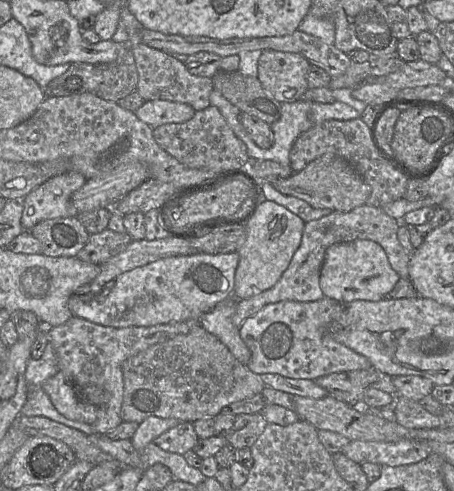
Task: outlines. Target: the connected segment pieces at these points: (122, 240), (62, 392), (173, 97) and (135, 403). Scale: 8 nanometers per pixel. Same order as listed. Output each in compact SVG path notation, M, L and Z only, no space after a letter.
M107 228L90 235L88 242L76 257L84 262L101 265L123 252L131 242L127 232L117 233Z
M62 372L42 383L55 409L66 418L92 425L97 418L97 406L81 400L75 388Z
M143 42L132 47L138 72L137 91L145 101L167 100L185 103L195 111L210 106L210 94L214 90L212 78L191 74L186 65L177 57L152 48Z
M200 325L129 357L122 364L122 374L124 392L121 418L123 421L138 424L149 416L175 418L191 423L201 418L215 418L225 406L251 398L261 393L266 386L261 375L239 362L217 337Z

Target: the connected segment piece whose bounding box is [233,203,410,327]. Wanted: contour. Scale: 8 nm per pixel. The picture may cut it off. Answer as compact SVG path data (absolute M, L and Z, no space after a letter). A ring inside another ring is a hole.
M366 203L349 212L332 211L329 215L305 223L300 246L281 278L268 290L250 298L238 300L233 316L234 325L241 327L246 319L271 303L284 300L312 302L322 299L324 294L320 288L320 271L327 248L336 243L358 239L372 240L384 249L392 269L398 273L400 278L409 279L410 255L402 247L397 237L400 223L401 221L386 214L382 208L369 206Z

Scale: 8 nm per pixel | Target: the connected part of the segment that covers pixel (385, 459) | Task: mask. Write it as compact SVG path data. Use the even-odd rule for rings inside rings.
M412 440L398 442L350 441L343 447L342 453L358 464L366 462L380 466L403 466L414 464L430 454L425 444Z

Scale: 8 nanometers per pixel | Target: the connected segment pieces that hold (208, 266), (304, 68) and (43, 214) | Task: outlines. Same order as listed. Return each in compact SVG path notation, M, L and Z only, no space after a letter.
M239 253L171 256L134 268L107 283L95 295L73 294L68 300L68 308L73 317L86 319L102 326L124 328L130 326L154 326L169 322L199 320L218 303L231 297L234 291L235 272L239 263Z
M264 50L258 60L257 79L279 103L293 103L308 90L310 62L295 53Z
M69 171L48 179L32 190L23 200L21 225L31 230L47 219L78 216L71 203L72 194L80 189L86 178L77 171Z

